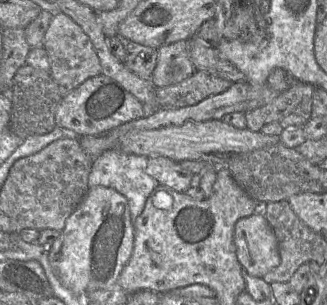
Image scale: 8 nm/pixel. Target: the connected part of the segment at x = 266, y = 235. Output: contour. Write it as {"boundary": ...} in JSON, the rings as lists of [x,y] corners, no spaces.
{"boundary":[[[252,214],[239,219],[233,240],[237,259],[250,276],[263,278],[280,265],[277,238],[265,216]]]}

